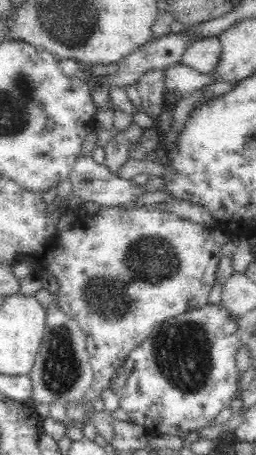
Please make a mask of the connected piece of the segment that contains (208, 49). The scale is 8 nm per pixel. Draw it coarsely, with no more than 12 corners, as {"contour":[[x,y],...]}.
{"contour":[[218,36],[192,42],[181,63],[216,75],[221,60]]}

